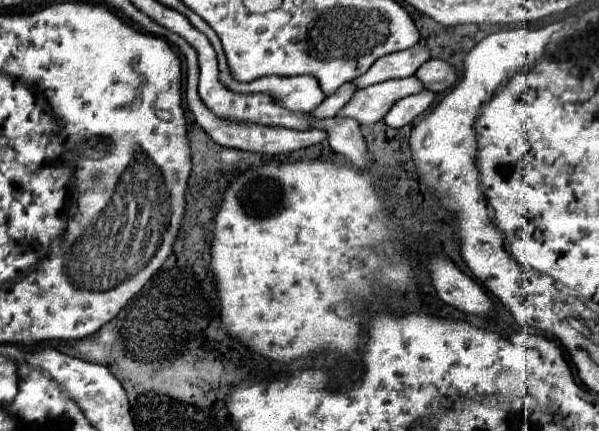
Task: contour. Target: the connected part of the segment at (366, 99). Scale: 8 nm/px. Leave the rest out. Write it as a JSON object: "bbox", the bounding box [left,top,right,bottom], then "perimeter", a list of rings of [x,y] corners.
{"bbox":[337,77,423,125],"perimeter":[[[415,77],[383,81],[379,85],[359,89],[337,117],[351,117],[361,125],[373,125],[387,115],[395,101],[419,91],[423,91],[423,83]]]}

